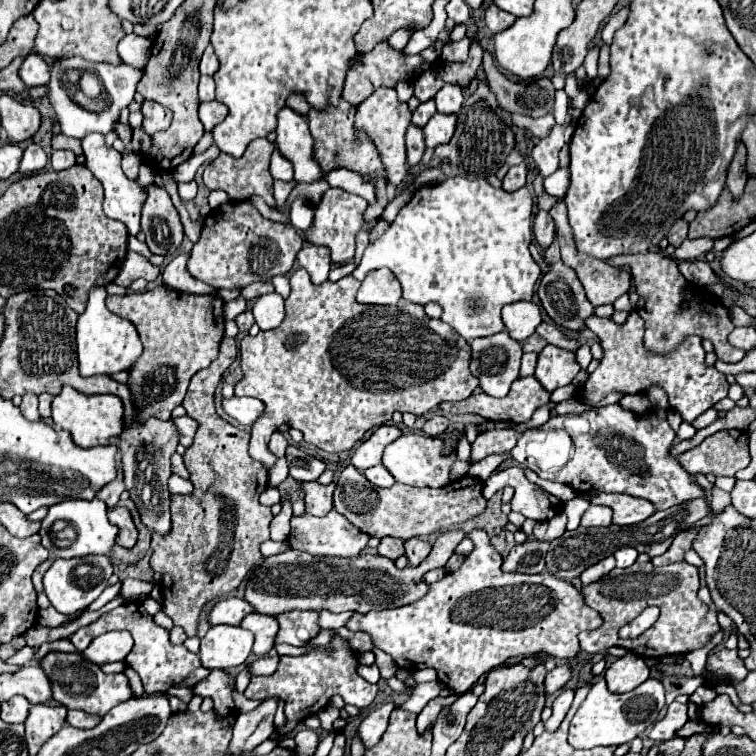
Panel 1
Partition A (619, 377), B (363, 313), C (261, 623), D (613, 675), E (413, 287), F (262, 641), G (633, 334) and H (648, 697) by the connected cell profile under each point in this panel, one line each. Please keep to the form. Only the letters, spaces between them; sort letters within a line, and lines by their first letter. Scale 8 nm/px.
A G
B
C F
D
E
H

